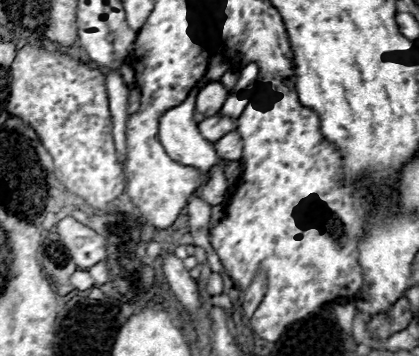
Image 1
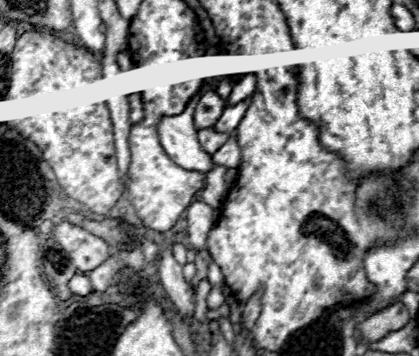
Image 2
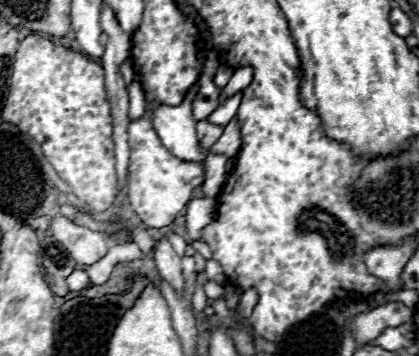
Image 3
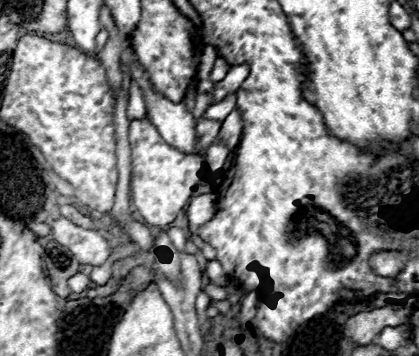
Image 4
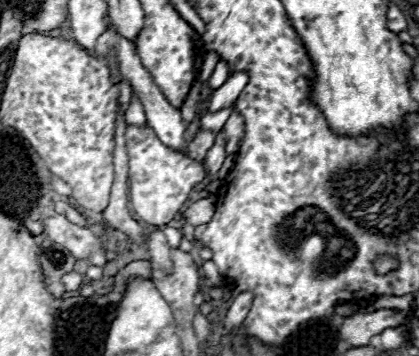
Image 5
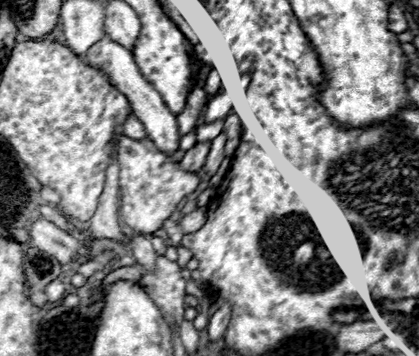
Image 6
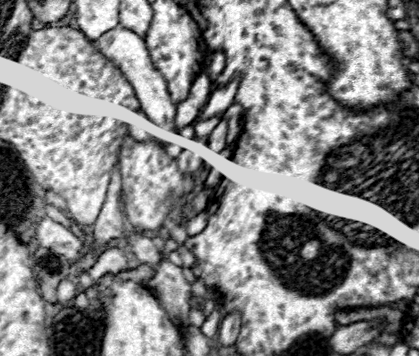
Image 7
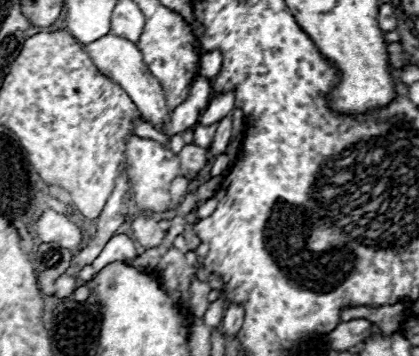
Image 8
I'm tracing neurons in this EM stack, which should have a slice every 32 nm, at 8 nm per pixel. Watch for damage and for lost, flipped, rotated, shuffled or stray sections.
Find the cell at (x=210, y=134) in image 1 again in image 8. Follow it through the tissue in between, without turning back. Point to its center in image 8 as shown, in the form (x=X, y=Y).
(x=192, y=158)

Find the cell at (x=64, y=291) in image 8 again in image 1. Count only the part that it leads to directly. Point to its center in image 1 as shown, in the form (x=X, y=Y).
(x=82, y=281)

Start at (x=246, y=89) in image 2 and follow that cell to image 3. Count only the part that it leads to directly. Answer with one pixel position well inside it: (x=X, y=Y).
(x=242, y=78)

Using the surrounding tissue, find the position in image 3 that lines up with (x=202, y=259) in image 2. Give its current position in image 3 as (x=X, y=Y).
(x=201, y=252)

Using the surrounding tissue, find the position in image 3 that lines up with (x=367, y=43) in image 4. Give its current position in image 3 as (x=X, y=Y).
(x=367, y=46)

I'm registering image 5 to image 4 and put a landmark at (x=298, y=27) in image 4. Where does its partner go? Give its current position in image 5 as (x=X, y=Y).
(x=300, y=31)

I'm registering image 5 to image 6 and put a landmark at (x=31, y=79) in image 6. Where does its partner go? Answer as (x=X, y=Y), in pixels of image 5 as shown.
(x=40, y=72)

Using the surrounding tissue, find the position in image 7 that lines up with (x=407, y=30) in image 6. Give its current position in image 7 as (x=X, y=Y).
(x=409, y=18)

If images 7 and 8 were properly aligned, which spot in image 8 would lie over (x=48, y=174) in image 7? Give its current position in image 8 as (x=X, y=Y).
(x=52, y=164)

